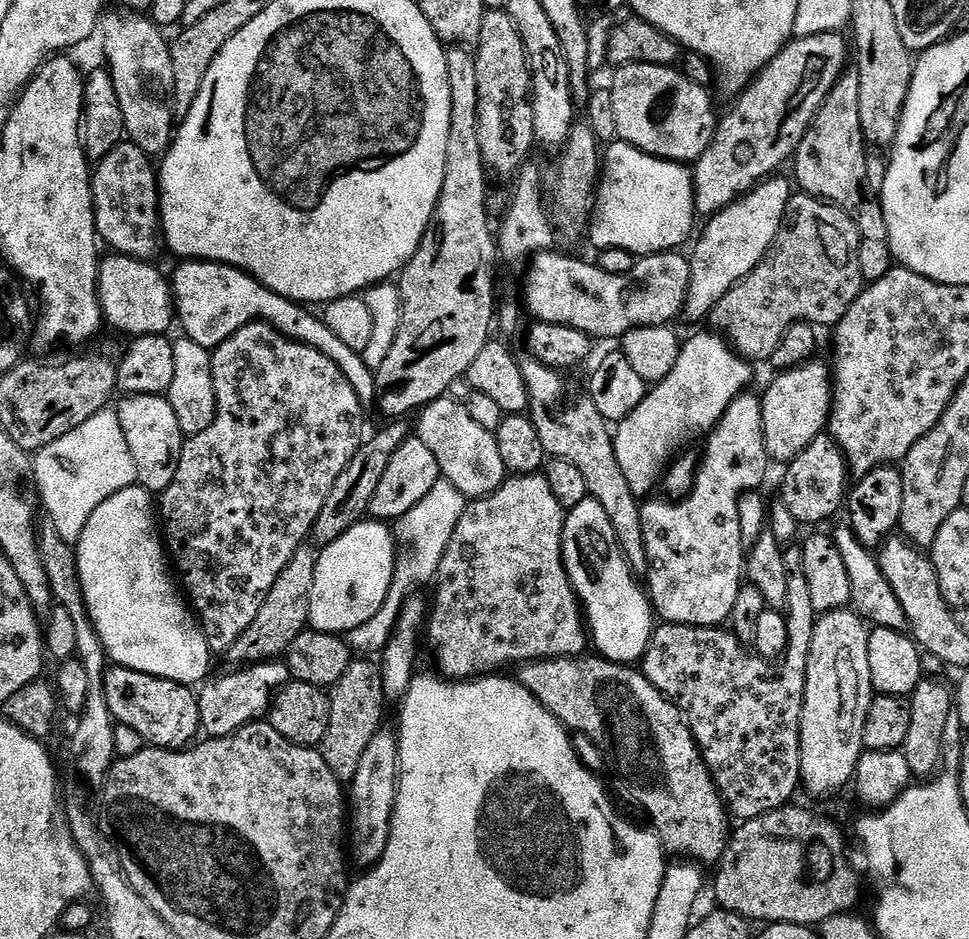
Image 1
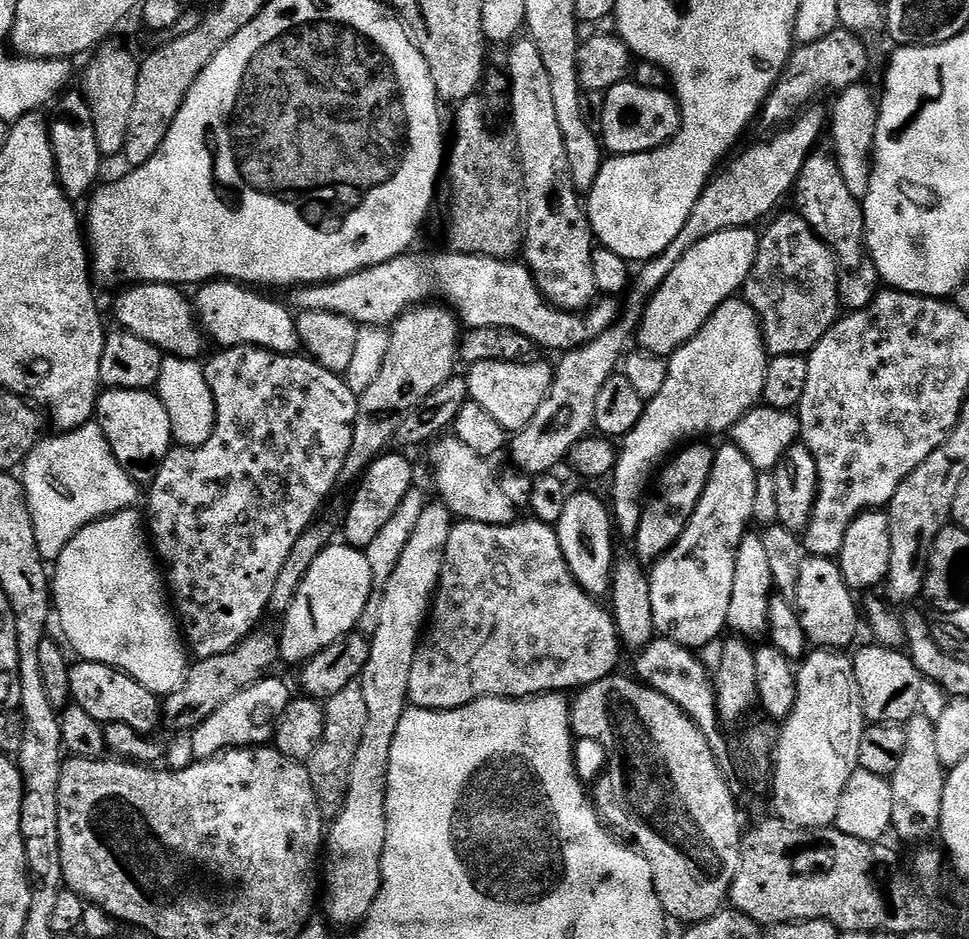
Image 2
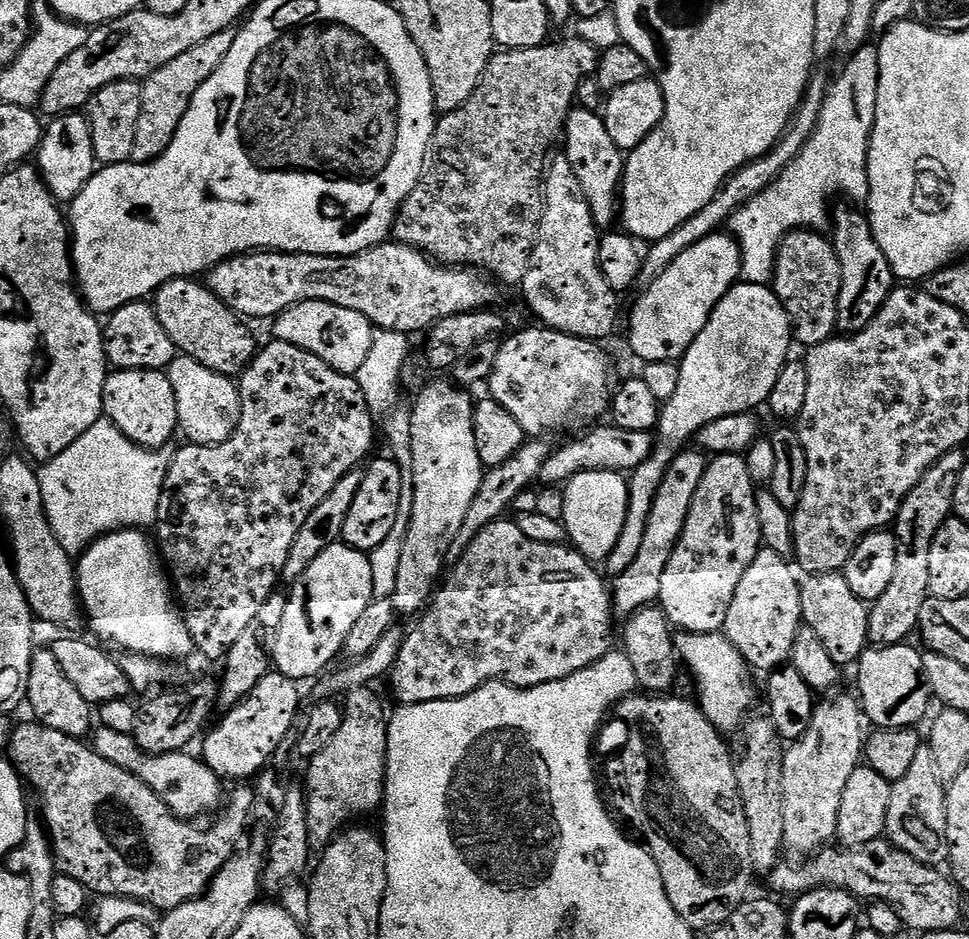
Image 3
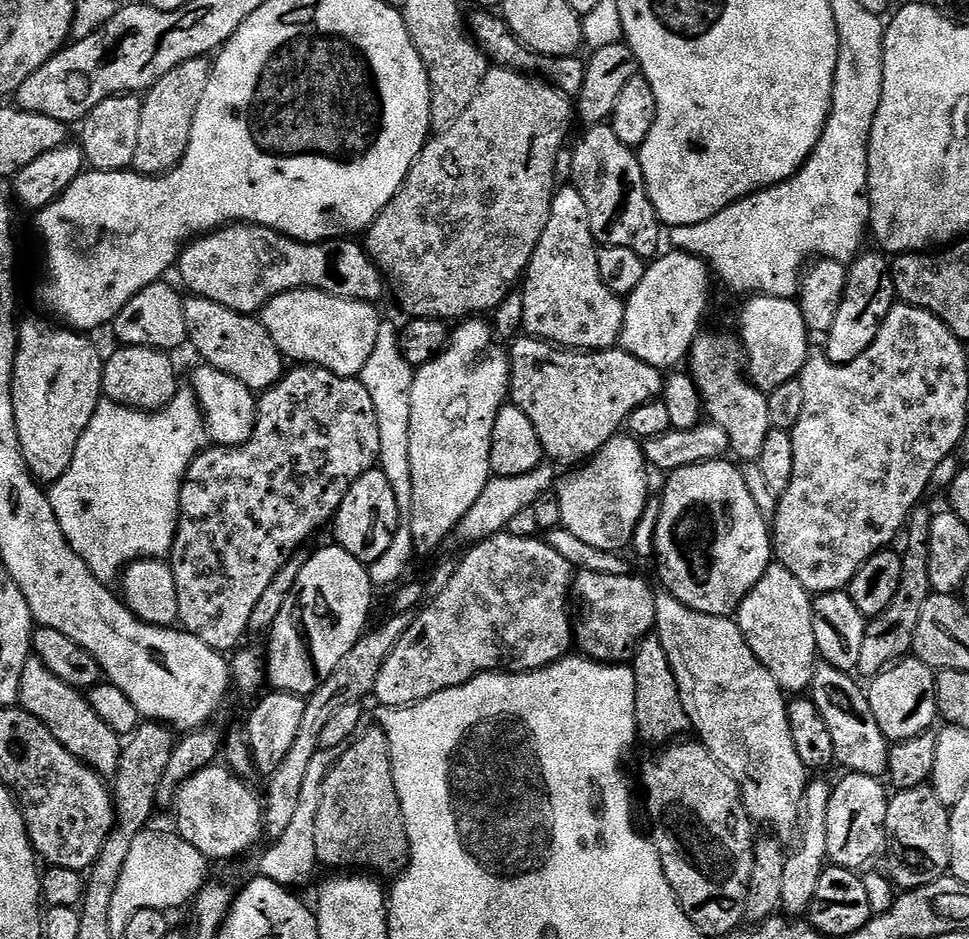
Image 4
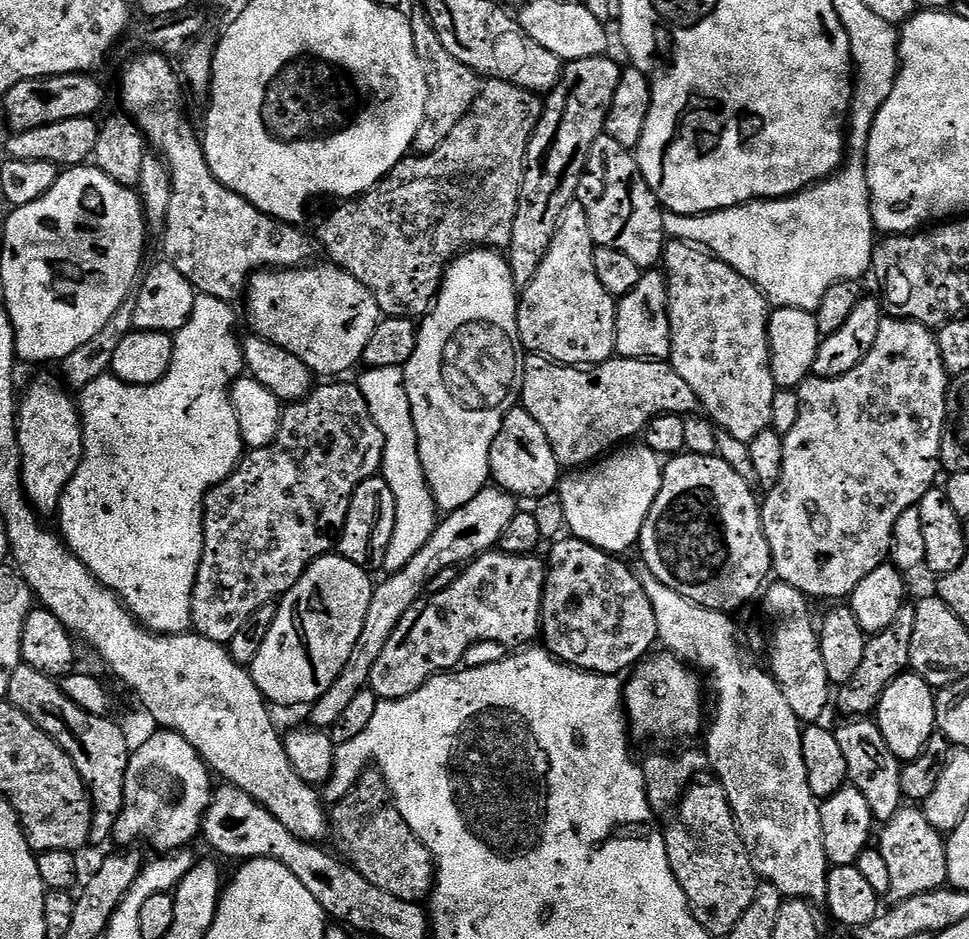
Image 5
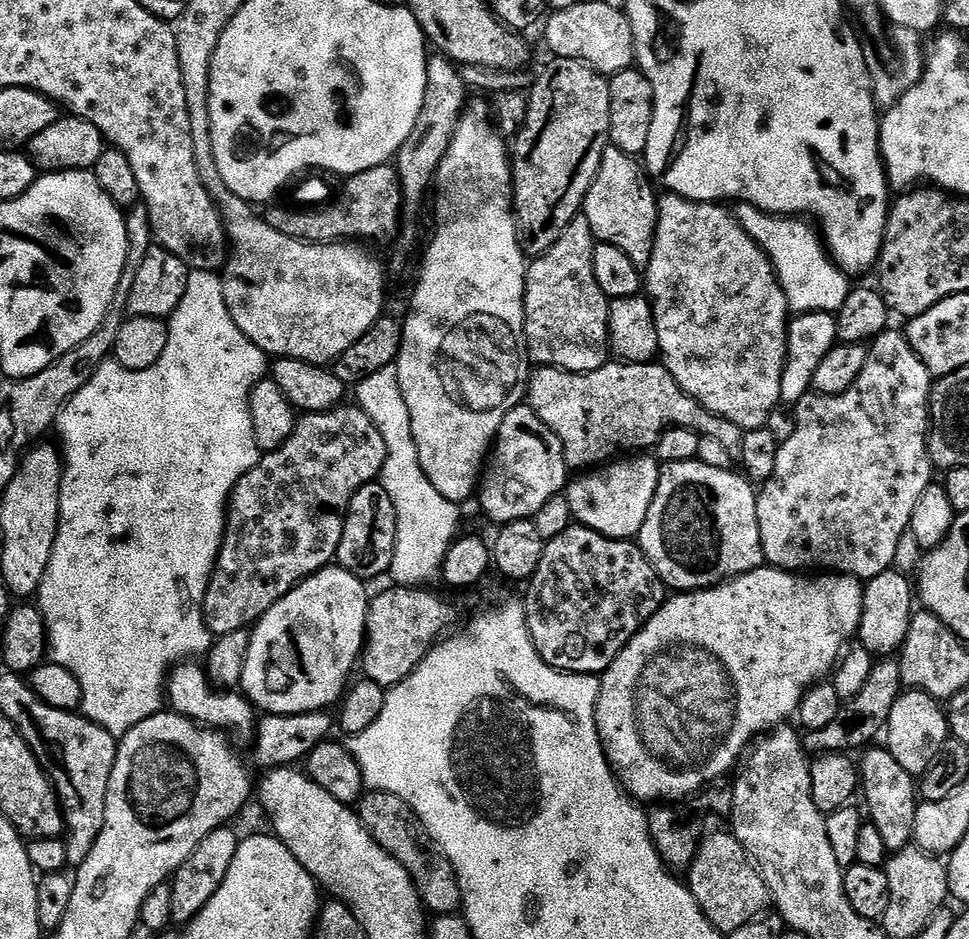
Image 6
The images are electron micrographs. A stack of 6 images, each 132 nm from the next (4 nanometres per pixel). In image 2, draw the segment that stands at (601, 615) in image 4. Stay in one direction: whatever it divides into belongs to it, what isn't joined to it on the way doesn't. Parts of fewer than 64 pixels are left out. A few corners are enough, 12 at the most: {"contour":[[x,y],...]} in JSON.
{"contour":[[688,442],[659,469],[634,537],[655,562],[682,538],[716,448]]}

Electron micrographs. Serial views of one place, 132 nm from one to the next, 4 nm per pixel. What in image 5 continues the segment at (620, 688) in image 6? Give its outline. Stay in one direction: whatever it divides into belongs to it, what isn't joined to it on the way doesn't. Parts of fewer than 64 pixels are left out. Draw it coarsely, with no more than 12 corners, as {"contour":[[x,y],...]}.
{"contour":[[656,650],[622,695],[633,737],[688,740],[706,724],[701,673]]}

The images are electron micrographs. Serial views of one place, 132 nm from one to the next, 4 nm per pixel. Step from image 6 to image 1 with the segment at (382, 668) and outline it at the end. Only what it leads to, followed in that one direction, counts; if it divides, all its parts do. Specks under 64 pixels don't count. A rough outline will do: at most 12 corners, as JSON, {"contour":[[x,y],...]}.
{"contour":[[543,474],[473,499],[426,620],[441,677],[585,655]]}

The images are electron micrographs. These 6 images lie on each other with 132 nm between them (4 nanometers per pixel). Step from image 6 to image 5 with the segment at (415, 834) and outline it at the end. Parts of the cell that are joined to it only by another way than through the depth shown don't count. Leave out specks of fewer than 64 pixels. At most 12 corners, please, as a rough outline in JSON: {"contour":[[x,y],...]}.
{"contour":[[365,770],[331,805],[347,863],[378,890],[424,902],[436,861]]}

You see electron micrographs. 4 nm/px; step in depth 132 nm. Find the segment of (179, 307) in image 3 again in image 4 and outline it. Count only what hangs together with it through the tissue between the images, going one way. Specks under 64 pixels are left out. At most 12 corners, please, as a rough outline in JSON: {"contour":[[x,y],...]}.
{"contour":[[189,295],[187,343],[254,394],[286,357],[255,315]]}

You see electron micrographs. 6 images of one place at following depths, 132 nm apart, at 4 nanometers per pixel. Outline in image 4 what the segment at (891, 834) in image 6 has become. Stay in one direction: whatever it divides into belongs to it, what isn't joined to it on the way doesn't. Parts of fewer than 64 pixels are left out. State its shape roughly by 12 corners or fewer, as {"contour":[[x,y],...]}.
{"contour":[[819,661],[810,699],[835,761],[883,777],[890,742],[867,691]]}

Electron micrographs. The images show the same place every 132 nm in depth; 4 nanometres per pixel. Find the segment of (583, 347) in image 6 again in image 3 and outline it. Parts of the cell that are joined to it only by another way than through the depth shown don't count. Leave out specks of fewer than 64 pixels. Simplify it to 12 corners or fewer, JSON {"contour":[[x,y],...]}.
{"contour":[[553,159],[522,285],[539,323],[604,342],[621,297],[578,174]]}

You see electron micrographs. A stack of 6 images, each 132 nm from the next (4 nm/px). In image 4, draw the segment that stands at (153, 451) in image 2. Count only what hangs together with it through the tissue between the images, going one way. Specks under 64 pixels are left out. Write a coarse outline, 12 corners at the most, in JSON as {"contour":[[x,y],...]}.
{"contour":[[120,346],[104,360],[103,395],[157,412],[176,396],[167,351]]}

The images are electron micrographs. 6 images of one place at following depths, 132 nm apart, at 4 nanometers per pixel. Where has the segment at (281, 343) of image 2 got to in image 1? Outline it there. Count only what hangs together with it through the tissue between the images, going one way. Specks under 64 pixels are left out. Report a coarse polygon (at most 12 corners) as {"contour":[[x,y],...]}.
{"contour":[[180,264],[170,283],[187,339],[215,350],[269,324],[325,354],[361,404],[375,371],[319,315],[240,268]]}

